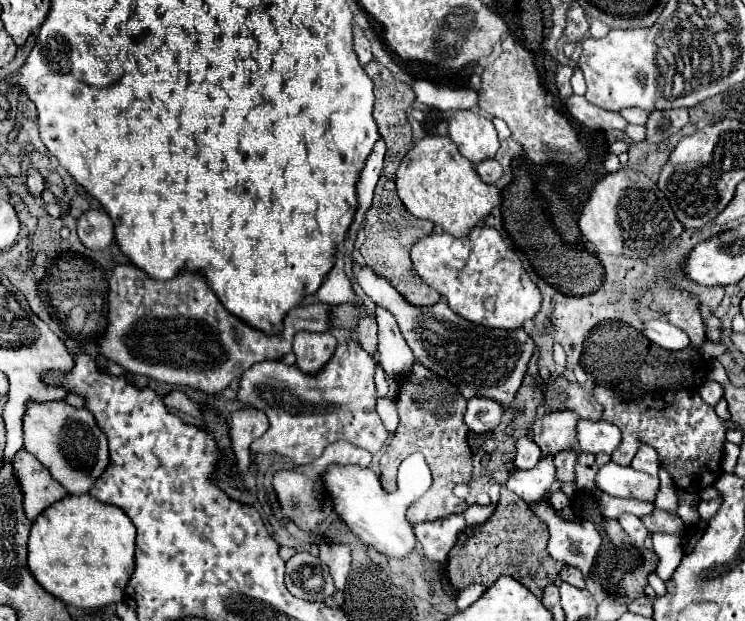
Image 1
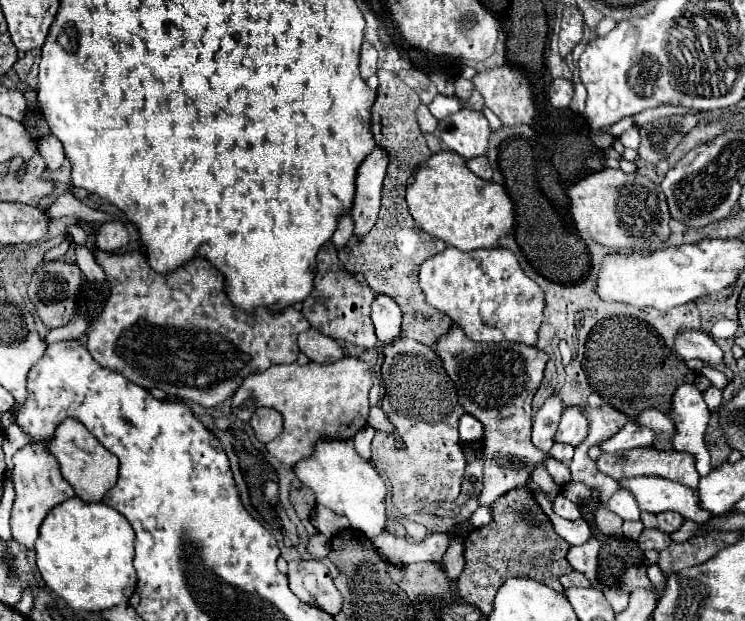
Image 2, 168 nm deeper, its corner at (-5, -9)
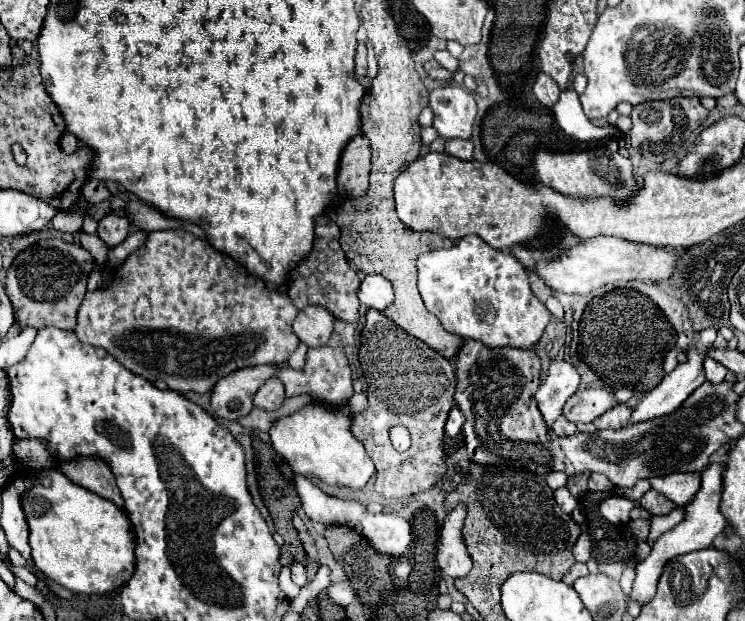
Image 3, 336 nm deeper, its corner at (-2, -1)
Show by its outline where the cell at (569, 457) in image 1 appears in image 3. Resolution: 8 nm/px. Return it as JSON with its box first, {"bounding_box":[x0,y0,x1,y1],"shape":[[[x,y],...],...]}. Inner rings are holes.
{"bounding_box":[552,418,578,436],"shape":[[[558,418],[554,424],[552,424],[552,430],[558,434],[558,436],[574,436],[578,430],[576,430],[576,424],[564,420],[564,418]]]}

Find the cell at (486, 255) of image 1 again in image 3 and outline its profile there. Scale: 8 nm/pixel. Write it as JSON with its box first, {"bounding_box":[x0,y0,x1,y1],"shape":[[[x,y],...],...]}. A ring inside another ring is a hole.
{"bounding_box":[418,236,548,348],"shape":[[[464,236],[452,248],[418,258],[418,290],[426,308],[442,326],[462,338],[480,340],[488,348],[532,348],[546,324],[548,308],[532,294],[528,270],[510,252],[494,250],[478,236]]]}

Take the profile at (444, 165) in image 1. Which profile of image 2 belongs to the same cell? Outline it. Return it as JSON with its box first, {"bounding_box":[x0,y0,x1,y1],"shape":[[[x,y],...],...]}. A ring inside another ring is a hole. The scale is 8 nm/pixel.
{"bounding_box":[407,152,515,252],"shape":[[[437,152],[417,168],[413,182],[407,186],[407,206],[419,228],[423,228],[433,238],[443,240],[447,246],[455,246],[465,252],[497,246],[497,240],[507,236],[515,224],[515,208],[505,188],[497,182],[475,176],[469,168],[465,168],[465,160],[455,152]]]}

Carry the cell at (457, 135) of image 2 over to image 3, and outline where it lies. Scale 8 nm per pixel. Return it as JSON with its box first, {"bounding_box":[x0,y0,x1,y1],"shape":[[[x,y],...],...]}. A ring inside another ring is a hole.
{"bounding_box":[430,86,476,140],"shape":[[[444,86],[430,92],[430,104],[434,110],[434,128],[446,140],[472,136],[476,120],[476,100],[464,86]]]}

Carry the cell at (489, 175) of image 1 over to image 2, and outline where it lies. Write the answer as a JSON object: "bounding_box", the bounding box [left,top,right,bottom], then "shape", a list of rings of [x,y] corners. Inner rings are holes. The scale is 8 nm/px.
{"bounding_box":[465,156,491,180],"shape":[[[477,156],[477,158],[473,158],[473,160],[465,160],[467,162],[467,168],[469,170],[473,170],[479,178],[483,178],[483,180],[491,180],[491,166],[489,166],[489,162],[487,162],[487,156]]]}

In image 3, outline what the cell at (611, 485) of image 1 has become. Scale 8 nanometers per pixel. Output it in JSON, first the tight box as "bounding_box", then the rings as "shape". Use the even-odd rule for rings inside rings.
{"bounding_box":[648,472,700,506],"shape":[[[688,472],[688,474],[654,476],[654,478],[648,478],[648,482],[654,490],[662,492],[676,506],[686,506],[690,504],[690,500],[696,496],[696,490],[700,488],[700,474]]]}

